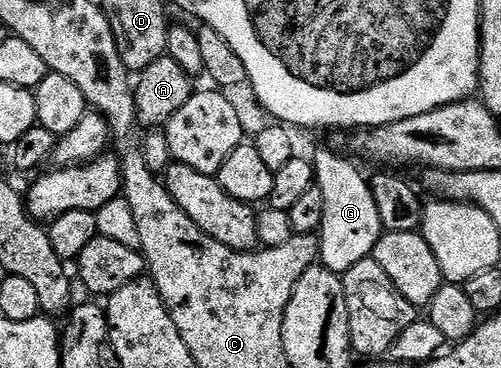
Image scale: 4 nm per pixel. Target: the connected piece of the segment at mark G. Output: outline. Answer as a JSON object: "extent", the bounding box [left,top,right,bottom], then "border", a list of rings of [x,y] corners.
{"extent":[312,149,384,274],"border":[[[319,149],[312,156],[312,165],[315,168],[316,186],[324,196],[324,218],[322,227],[319,228],[318,236],[320,264],[337,274],[345,274],[354,263],[359,263],[361,259],[370,256],[384,232],[383,224],[380,223],[377,203],[374,202],[371,185],[368,178],[363,177],[360,171],[347,159],[337,155],[329,149]]]}

